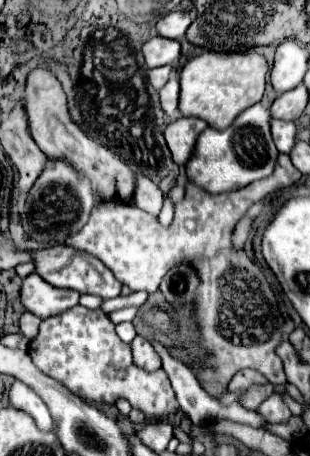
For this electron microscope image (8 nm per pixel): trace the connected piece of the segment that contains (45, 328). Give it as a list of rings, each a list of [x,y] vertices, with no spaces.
[[[74,306],[60,316],[42,320],[40,334],[30,342],[28,354],[34,356],[32,360],[40,372],[56,378],[78,398],[98,404],[114,404],[118,398],[126,398],[132,408],[140,408],[146,418],[160,418],[180,410],[166,372],[162,368],[156,372],[138,368],[130,358],[130,346],[116,336],[114,324],[100,309]]]

